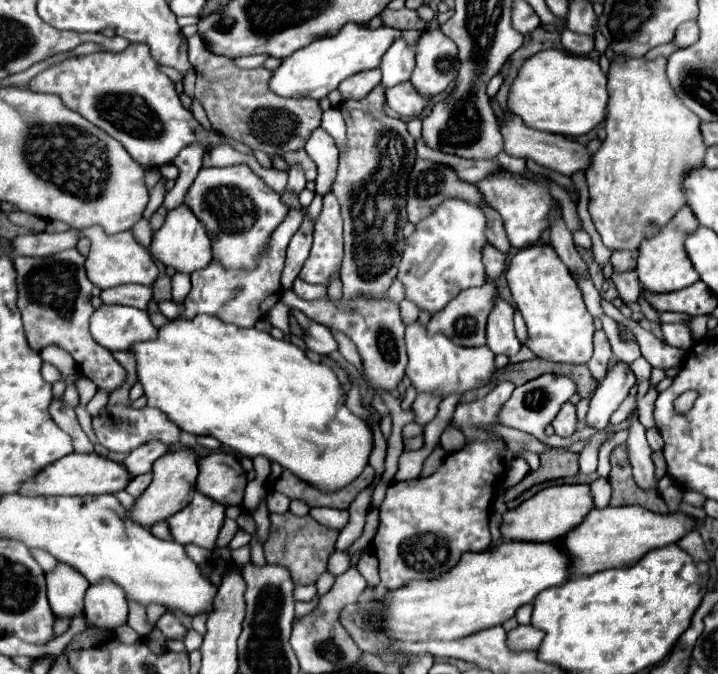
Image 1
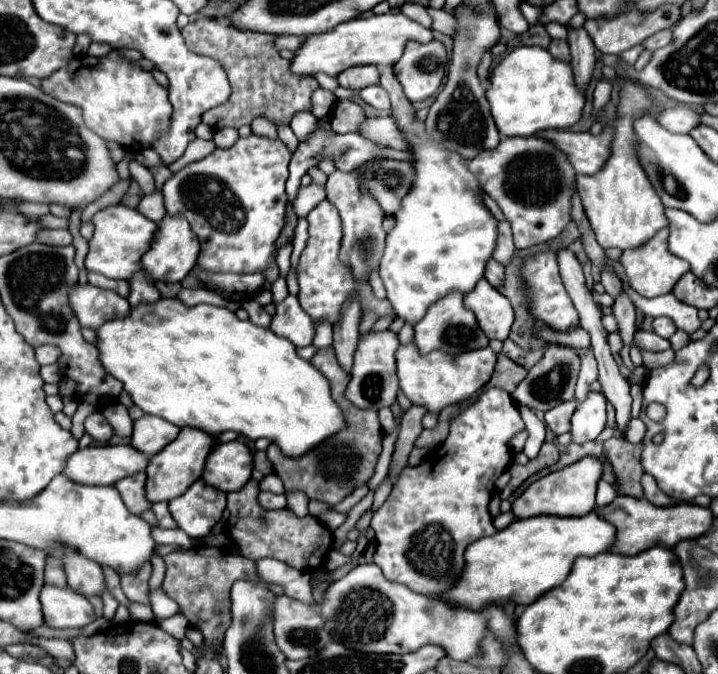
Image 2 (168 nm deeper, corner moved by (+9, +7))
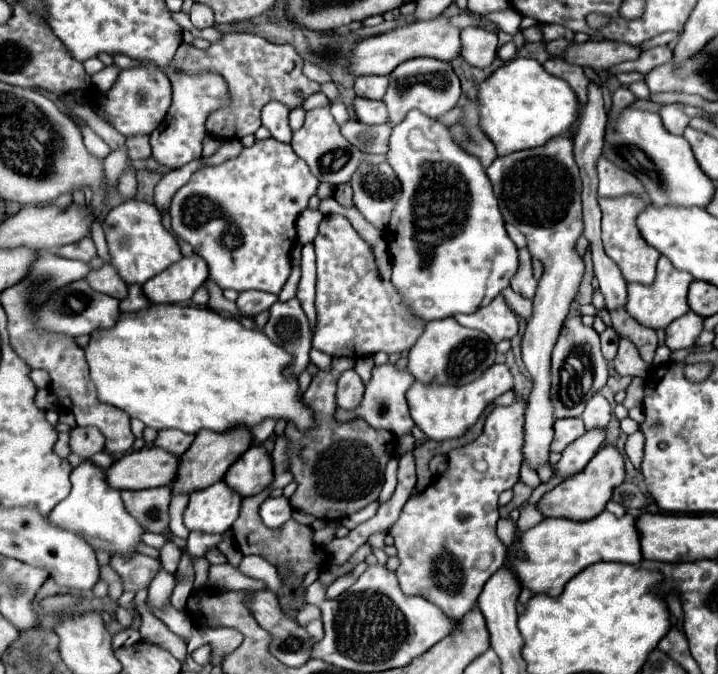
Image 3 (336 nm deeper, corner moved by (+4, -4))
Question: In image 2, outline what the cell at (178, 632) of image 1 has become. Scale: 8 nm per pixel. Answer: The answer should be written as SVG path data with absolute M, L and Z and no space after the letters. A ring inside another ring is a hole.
M145 563L137 573L121 575L121 589L127 595L127 599L137 603L149 603L147 599L149 577L151 577L151 563Z

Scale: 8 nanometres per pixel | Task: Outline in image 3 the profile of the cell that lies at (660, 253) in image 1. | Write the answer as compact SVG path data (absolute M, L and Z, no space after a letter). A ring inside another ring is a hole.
M660 256L658 274L652 284L638 284L638 282L628 284L626 308L640 324L650 326L650 328L666 328L672 320L680 318L682 314L686 314L690 310L688 302L686 302L686 294L688 294L688 286L692 280L694 280L694 276L690 272L680 272L680 270L672 268L672 262L666 256Z

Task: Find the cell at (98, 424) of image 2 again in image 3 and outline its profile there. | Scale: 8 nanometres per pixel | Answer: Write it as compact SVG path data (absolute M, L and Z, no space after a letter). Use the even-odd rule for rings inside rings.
M76 426L70 432L70 448L72 448L74 454L78 454L82 458L90 458L92 454L102 452L104 444L106 444L106 440L104 440L104 436L100 436L98 428Z

